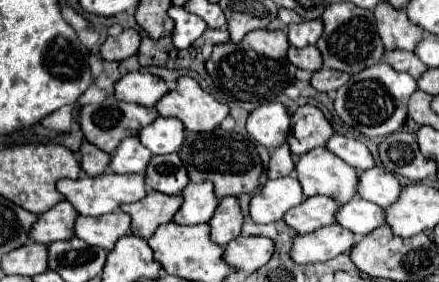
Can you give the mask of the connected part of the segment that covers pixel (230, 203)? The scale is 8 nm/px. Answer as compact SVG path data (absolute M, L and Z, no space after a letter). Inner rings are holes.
M225 197L219 203L219 209L215 211L211 225L211 241L225 247L229 241L241 235L243 227L243 211L237 197Z

